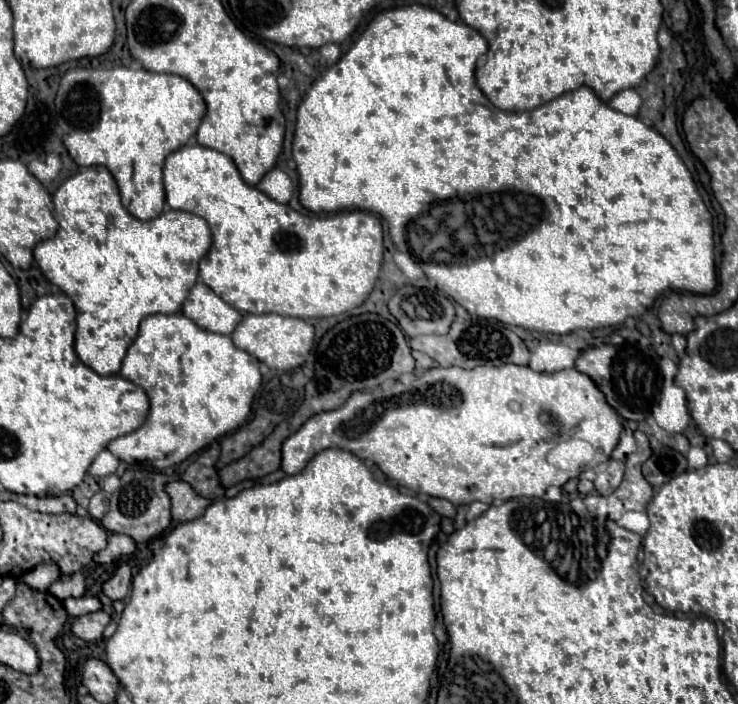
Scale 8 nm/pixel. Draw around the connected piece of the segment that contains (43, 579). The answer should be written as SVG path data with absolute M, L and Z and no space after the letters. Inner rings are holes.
M42 563L40 567L34 567L32 571L28 571L24 575L24 583L36 591L48 591L48 587L58 581L62 577L62 571L58 567L58 563Z

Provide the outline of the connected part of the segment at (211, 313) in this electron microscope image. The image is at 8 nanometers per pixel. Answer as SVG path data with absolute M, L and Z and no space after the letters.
M200 281L190 289L182 311L188 315L188 319L196 319L200 327L224 335L230 335L242 321L242 313L238 309L222 301L208 285Z

